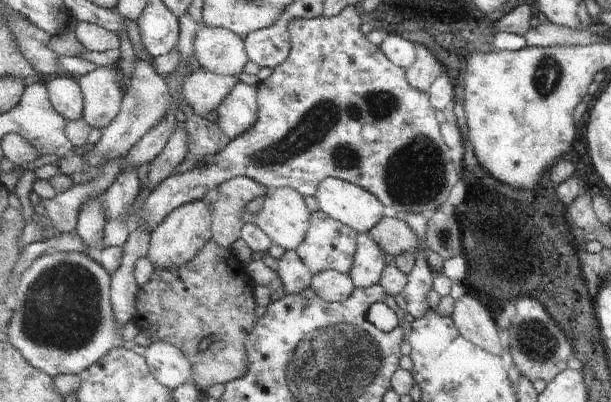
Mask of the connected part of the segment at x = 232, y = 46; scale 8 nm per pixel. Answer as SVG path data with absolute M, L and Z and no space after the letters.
M207 25L195 36L195 55L204 70L220 75L240 75L249 62L244 38Z

